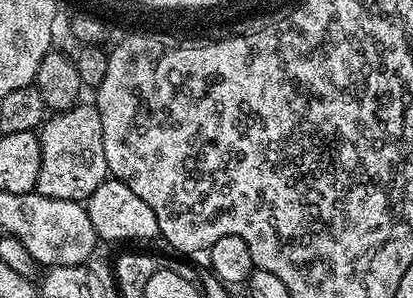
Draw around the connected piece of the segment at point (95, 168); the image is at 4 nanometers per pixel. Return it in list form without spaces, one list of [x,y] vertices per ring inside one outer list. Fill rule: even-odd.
[[[79,101],[67,111],[51,114],[40,128],[40,177],[37,194],[64,201],[85,201],[108,177],[100,113],[93,102]]]

